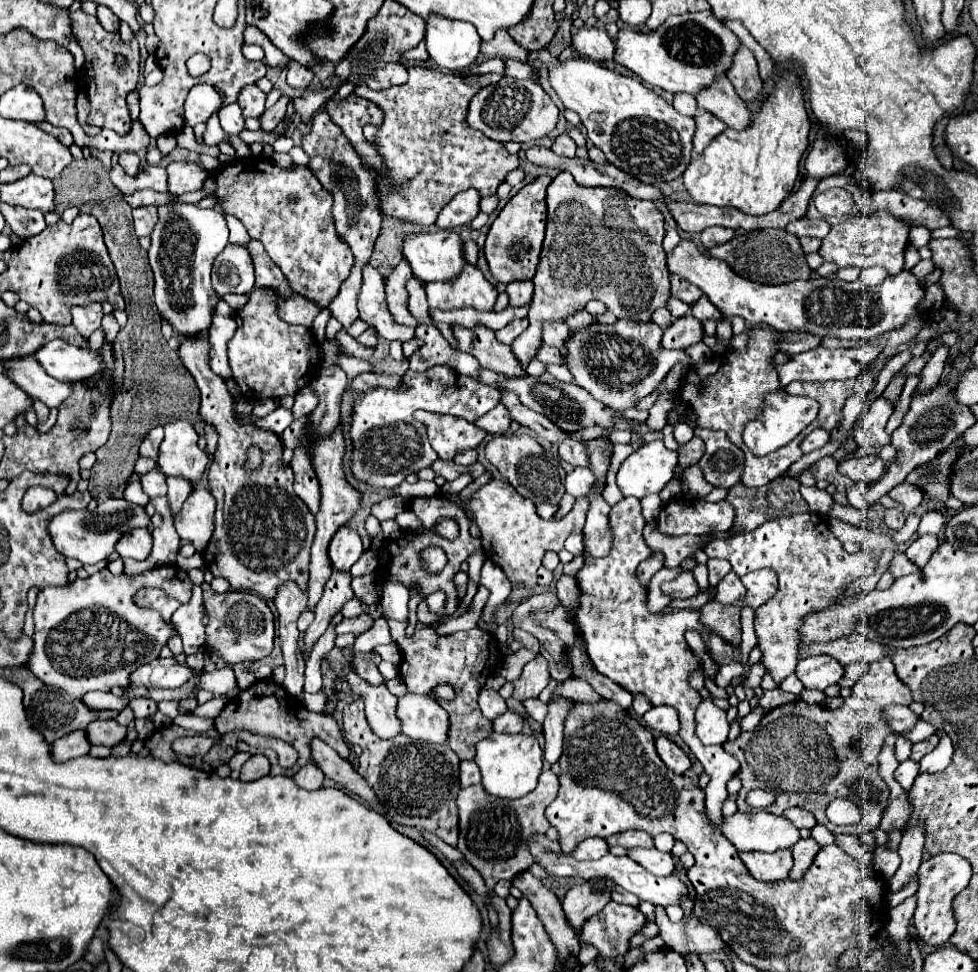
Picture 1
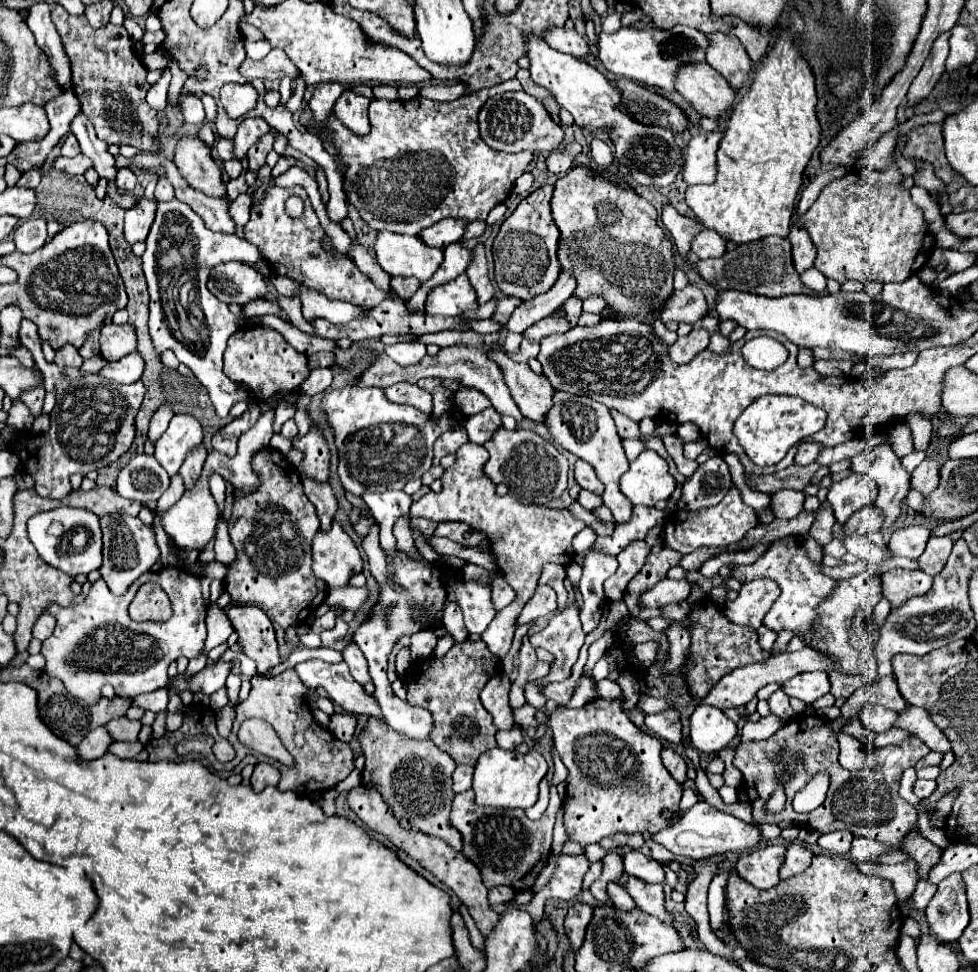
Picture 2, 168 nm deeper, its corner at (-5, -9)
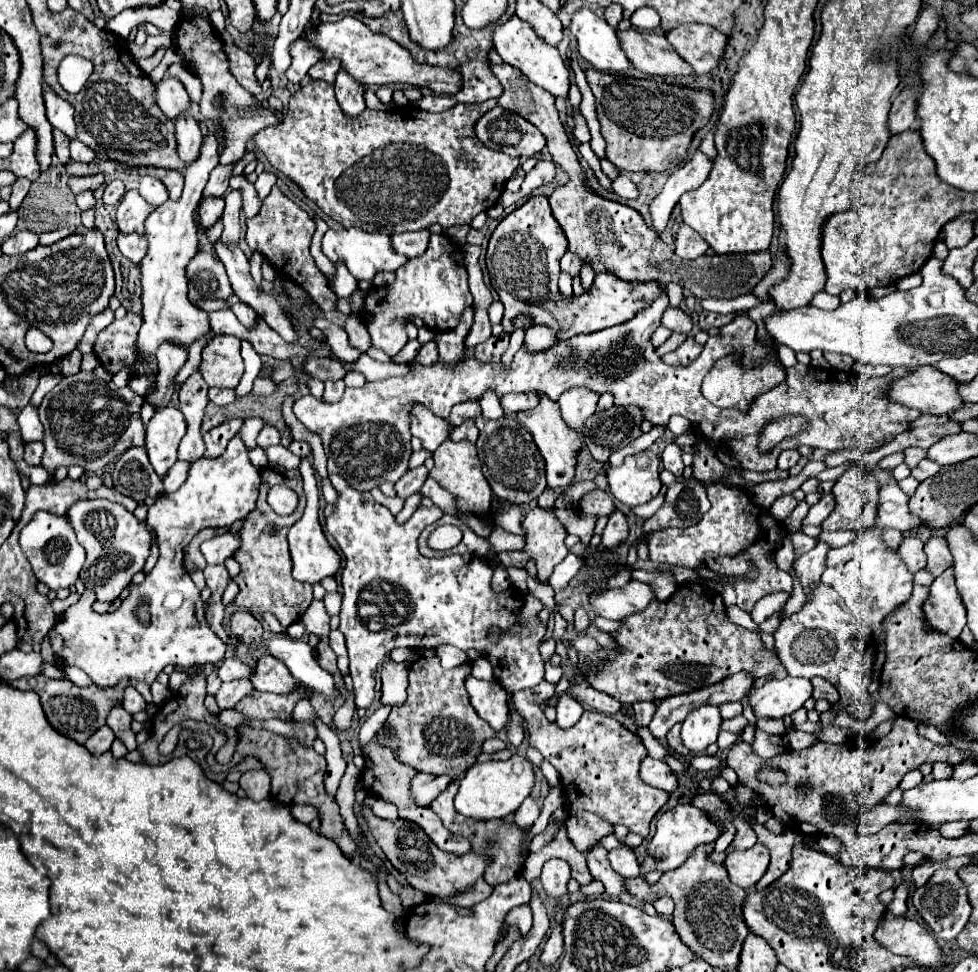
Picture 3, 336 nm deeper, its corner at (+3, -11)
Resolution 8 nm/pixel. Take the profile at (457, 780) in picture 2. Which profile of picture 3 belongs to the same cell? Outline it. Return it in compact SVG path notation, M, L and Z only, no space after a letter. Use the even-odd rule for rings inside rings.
M417 774L411 780L411 798L417 806L429 806L431 800L435 800L443 788L451 782L449 776L431 776L431 774Z

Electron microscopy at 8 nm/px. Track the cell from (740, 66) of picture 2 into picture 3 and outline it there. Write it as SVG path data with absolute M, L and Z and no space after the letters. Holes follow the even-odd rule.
M683 24L669 30L665 38L697 74L709 74L717 68L727 44L723 32L705 24Z

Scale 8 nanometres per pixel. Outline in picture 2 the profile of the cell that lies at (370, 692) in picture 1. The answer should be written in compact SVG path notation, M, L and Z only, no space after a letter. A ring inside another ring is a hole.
M307 660L295 666L301 682L307 688L323 686L333 702L337 702L345 712L351 714L365 714L383 720L379 702L373 694L367 694L365 688L355 682L347 670L347 664L327 664L321 660Z

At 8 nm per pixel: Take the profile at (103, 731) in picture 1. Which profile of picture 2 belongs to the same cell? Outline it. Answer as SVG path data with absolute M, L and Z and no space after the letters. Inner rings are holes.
M125 716L107 722L107 732L113 742L137 742L137 734L141 730L141 722L131 722Z

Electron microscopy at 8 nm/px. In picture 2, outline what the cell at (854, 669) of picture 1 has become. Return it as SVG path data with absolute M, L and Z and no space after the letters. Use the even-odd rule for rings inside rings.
M833 672L833 674L829 674L829 680L831 680L831 694L835 698L841 698L841 696L849 698L859 686L863 686L865 676L861 676L861 674L847 676L841 672Z

